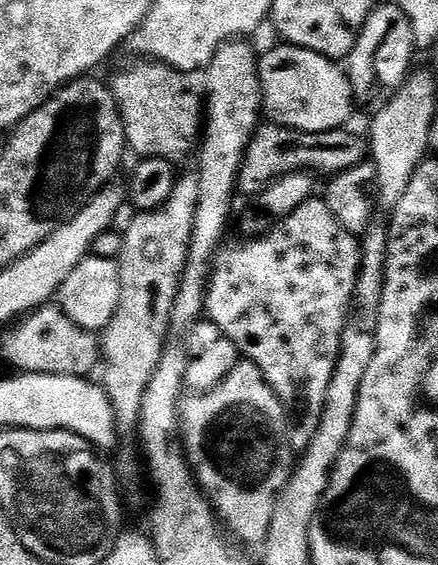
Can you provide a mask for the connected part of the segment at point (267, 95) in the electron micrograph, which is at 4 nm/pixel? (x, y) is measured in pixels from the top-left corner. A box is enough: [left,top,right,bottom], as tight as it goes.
[259,42,354,132]

